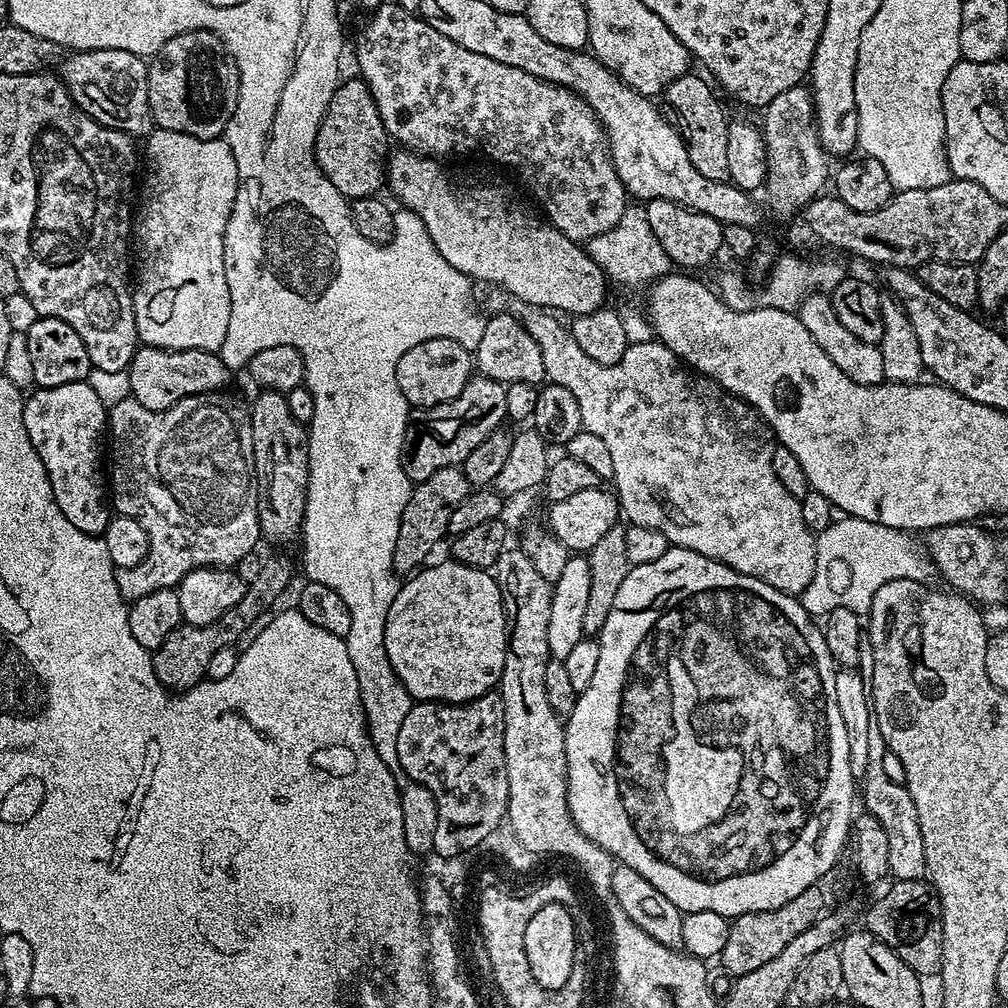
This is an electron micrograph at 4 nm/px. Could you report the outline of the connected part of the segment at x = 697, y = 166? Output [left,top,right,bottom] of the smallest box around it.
[662,74,730,181]

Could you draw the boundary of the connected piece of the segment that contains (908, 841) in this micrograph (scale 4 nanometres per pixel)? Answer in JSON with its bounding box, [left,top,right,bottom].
[862,722,928,880]

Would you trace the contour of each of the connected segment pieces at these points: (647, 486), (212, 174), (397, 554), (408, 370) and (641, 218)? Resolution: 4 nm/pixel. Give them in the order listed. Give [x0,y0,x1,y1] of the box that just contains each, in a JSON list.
[[518,306,816,598],[131,128,238,353],[392,466,470,574],[396,338,474,410],[586,206,670,289]]

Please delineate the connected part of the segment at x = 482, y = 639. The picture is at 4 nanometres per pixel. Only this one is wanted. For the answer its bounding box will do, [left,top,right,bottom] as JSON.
[386,558,508,704]

